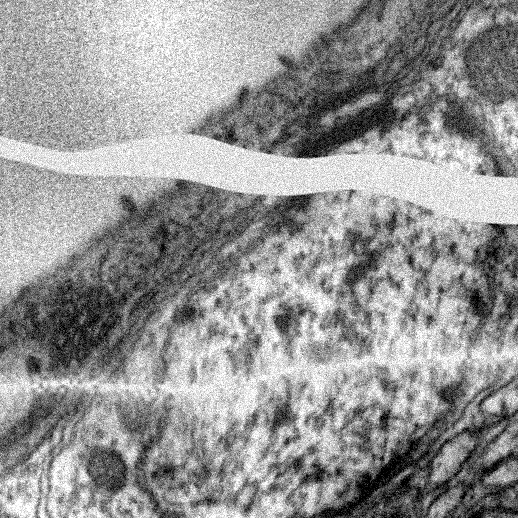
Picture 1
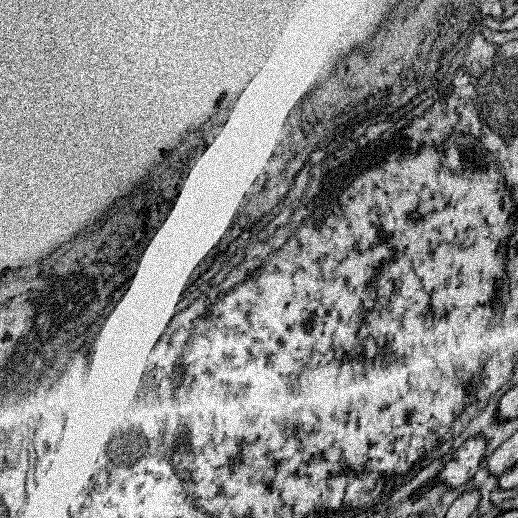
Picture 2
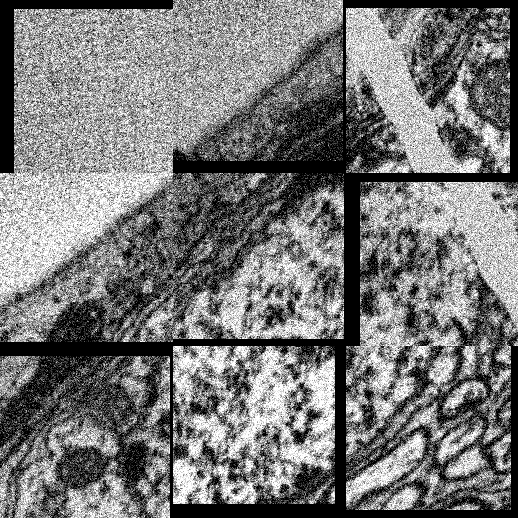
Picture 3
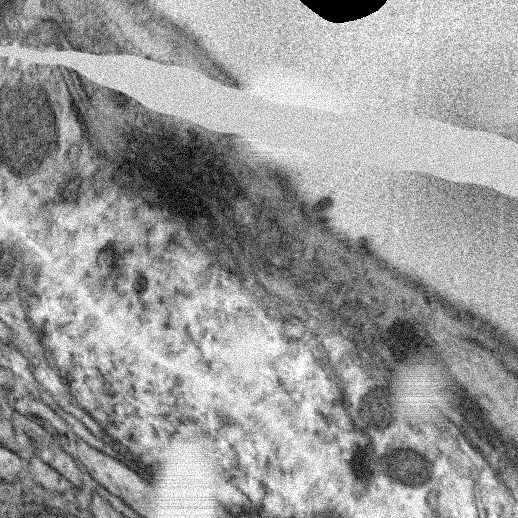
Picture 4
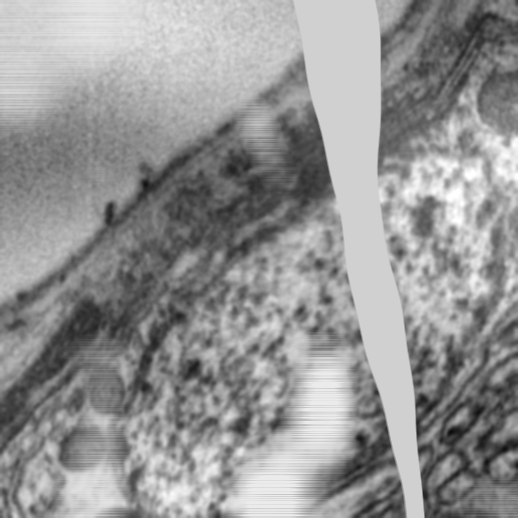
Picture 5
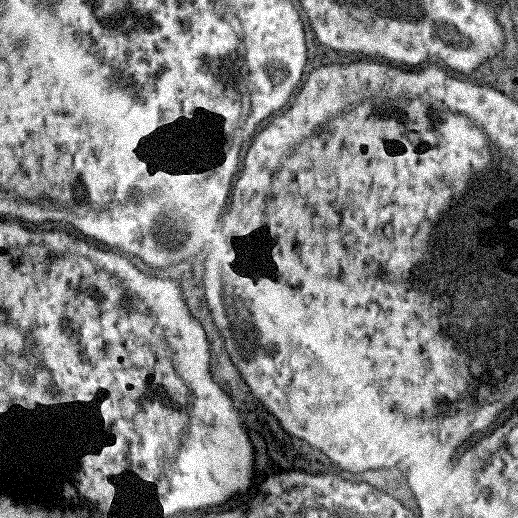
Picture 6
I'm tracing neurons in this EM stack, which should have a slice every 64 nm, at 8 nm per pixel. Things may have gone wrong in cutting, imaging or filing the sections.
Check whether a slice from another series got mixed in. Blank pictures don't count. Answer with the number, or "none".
6

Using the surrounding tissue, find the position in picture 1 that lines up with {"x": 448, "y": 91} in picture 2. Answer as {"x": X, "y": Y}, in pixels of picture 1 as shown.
{"x": 437, "y": 65}

